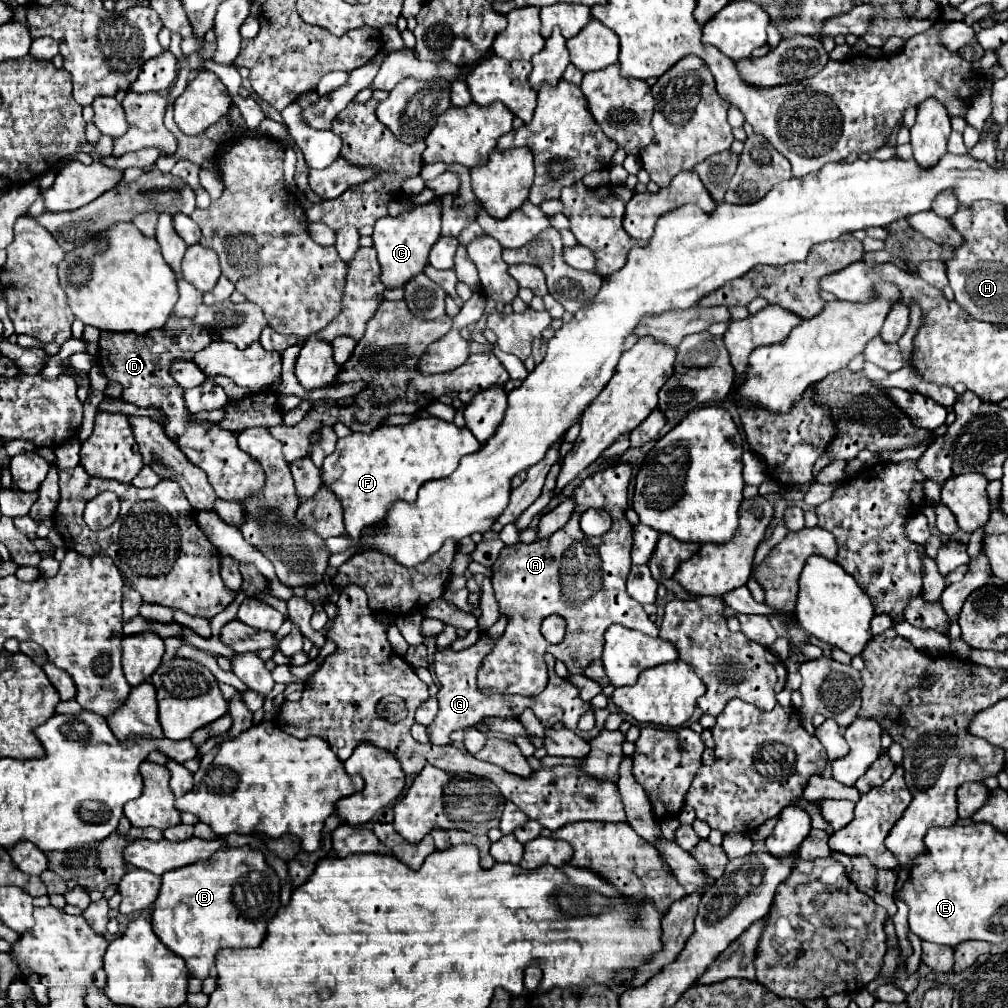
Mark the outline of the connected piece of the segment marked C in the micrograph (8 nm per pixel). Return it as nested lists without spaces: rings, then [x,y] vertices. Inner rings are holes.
[[[433,199],[425,205],[415,205],[409,211],[403,211],[403,215],[397,217],[383,217],[375,223],[373,233],[373,247],[377,249],[379,265],[383,269],[381,279],[387,289],[403,287],[413,275],[421,273],[427,265],[429,251],[433,243],[441,235],[441,199]]]

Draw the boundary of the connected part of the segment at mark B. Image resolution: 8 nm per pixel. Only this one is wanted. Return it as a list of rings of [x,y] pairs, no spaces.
[[[223,847],[211,859],[203,863],[193,863],[191,867],[179,867],[175,871],[167,871],[163,875],[159,899],[153,903],[153,931],[169,947],[175,955],[183,957],[189,973],[193,977],[205,979],[209,975],[209,967],[215,963],[215,953],[219,949],[243,949],[243,947],[259,947],[267,923],[273,919],[279,903],[281,879],[269,867],[265,855],[253,847]]]

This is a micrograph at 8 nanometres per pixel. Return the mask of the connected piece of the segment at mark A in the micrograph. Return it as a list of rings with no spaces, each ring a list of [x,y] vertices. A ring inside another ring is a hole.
[[[619,463],[619,465],[607,467],[605,471],[593,473],[591,477],[583,479],[579,487],[575,487],[575,491],[573,491],[575,511],[563,529],[559,529],[551,537],[539,539],[531,545],[519,543],[519,545],[503,547],[503,551],[499,553],[497,561],[491,567],[491,571],[493,571],[491,581],[493,581],[495,597],[497,597],[499,607],[501,607],[501,615],[509,617],[509,625],[507,625],[507,631],[497,639],[491,653],[487,653],[487,657],[483,659],[483,665],[481,665],[479,675],[477,675],[479,691],[497,693],[497,695],[527,695],[527,697],[539,695],[547,687],[547,679],[549,679],[547,663],[543,657],[545,653],[557,655],[557,659],[563,661],[571,673],[575,673],[575,675],[583,673],[591,661],[601,657],[603,643],[605,643],[603,635],[605,635],[607,627],[613,623],[643,631],[651,637],[659,635],[659,627],[649,619],[643,605],[637,603],[635,599],[631,599],[631,595],[627,593],[627,587],[625,587],[627,575],[631,571],[631,541],[633,541],[631,539],[633,525],[625,517],[625,511],[629,509],[629,497],[627,497],[629,481],[631,481],[631,465],[629,463]],[[589,507],[609,507],[609,515],[613,519],[613,525],[601,537],[589,537],[579,529],[579,517]],[[553,613],[561,615],[567,621],[567,635],[559,645],[545,641],[545,637],[539,631],[541,621]],[[571,655],[577,655],[577,661],[573,661]]]

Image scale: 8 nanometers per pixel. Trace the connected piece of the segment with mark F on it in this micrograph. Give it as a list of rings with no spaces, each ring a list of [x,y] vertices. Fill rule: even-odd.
[[[427,417],[407,425],[381,425],[371,433],[351,433],[337,441],[337,449],[321,467],[323,485],[331,487],[345,511],[345,529],[353,539],[359,539],[365,527],[381,521],[391,501],[415,501],[417,491],[425,481],[451,475],[459,459],[481,449],[481,443],[467,427]]]

